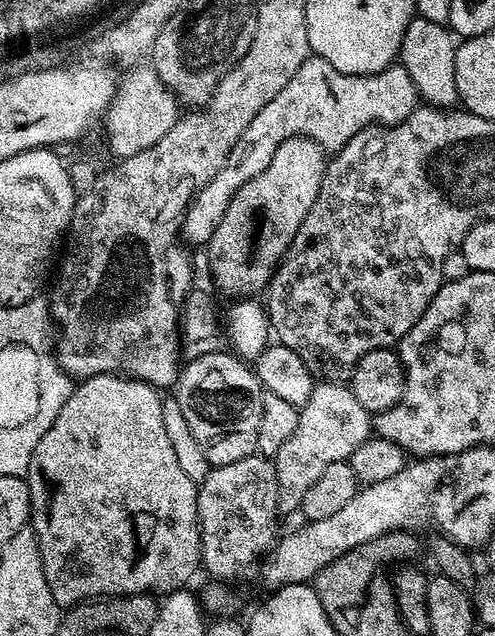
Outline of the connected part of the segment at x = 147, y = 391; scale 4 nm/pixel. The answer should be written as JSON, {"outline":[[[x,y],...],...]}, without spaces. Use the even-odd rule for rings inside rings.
{"outline":[[[109,372],[99,376],[89,376],[71,391],[68,402],[60,406],[60,414],[56,414],[56,422],[48,430],[44,430],[44,438],[36,442],[36,450],[32,450],[30,469],[24,477],[30,488],[30,524],[36,538],[40,542],[40,558],[44,562],[44,578],[48,578],[48,590],[52,590],[52,598],[59,606],[73,606],[88,600],[97,600],[100,596],[131,596],[148,592],[165,594],[179,591],[182,584],[194,571],[199,571],[202,563],[202,539],[198,525],[198,485],[184,474],[176,454],[172,450],[172,441],[164,431],[164,396],[159,389],[147,384],[144,380],[136,380],[133,376]]]}

